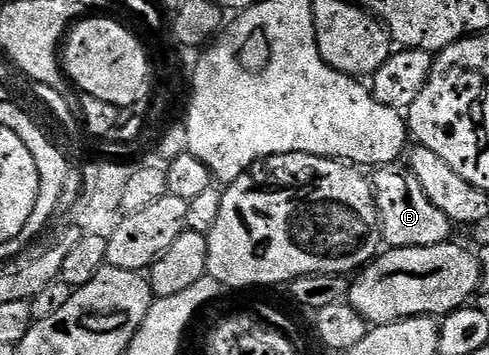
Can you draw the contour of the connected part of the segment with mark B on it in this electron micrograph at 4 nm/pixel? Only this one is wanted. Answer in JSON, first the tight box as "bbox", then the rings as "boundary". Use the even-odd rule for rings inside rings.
{"bbox":[372,166,452,248],"boundary":[[[386,166],[372,176],[374,185],[374,201],[378,207],[378,220],[382,223],[382,238],[390,248],[427,248],[428,246],[436,246],[437,244],[445,244],[451,239],[450,231],[452,225],[450,219],[440,210],[436,210],[436,206],[432,206],[432,202],[428,202],[428,194],[424,194],[424,190],[420,186],[420,182],[416,182],[416,178],[410,175],[409,171],[402,170],[394,166]]]}

